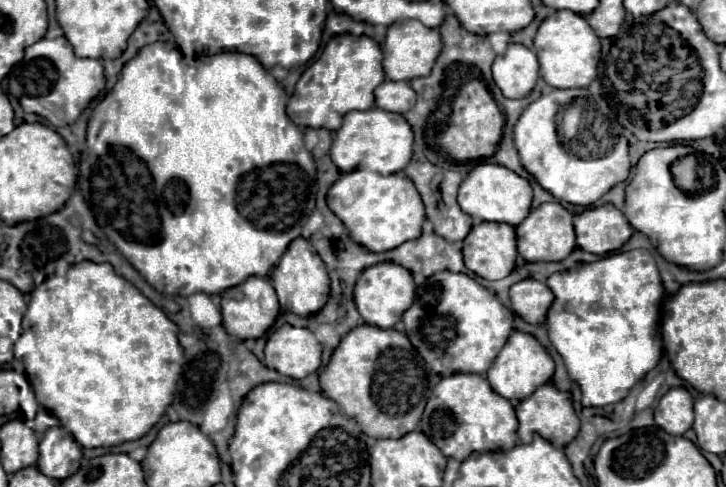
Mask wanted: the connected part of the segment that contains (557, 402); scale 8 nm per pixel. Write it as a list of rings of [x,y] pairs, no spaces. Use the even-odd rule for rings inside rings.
[[[552,382],[544,384],[532,396],[528,396],[526,400],[522,400],[516,406],[516,414],[518,414],[518,420],[520,420],[518,436],[520,436],[522,444],[530,444],[532,436],[540,434],[542,438],[550,440],[550,444],[554,444],[558,448],[564,448],[566,444],[570,444],[576,438],[576,434],[580,430],[580,420],[578,420],[576,412],[574,412],[572,396],[568,392],[558,390]]]

